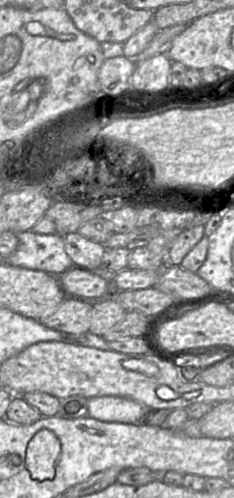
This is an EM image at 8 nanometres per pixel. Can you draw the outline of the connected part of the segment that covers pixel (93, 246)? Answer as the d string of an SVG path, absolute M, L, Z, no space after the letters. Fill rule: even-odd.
M78 232L69 233L63 237L65 251L73 261L73 264L92 271L106 268L101 265L102 257L106 250L102 243L91 241Z

